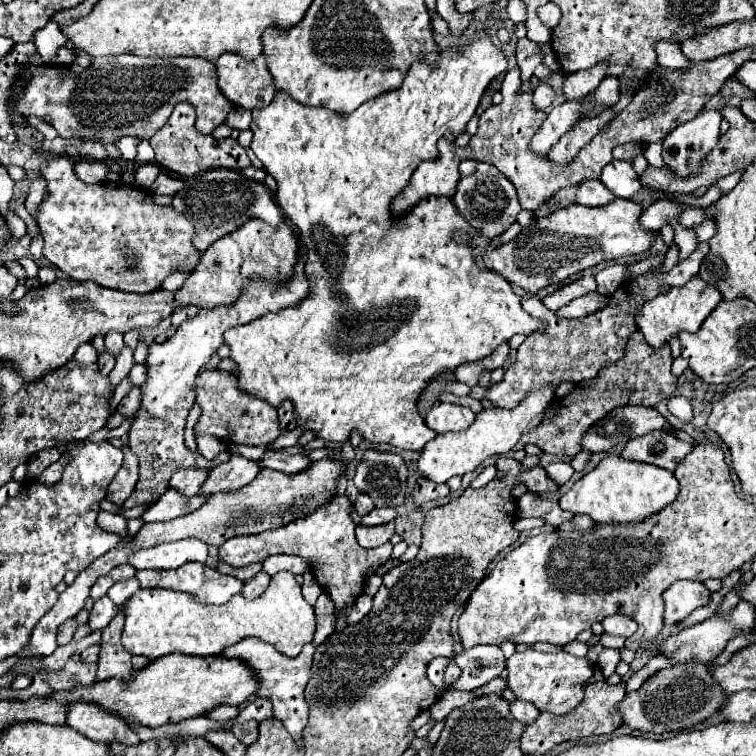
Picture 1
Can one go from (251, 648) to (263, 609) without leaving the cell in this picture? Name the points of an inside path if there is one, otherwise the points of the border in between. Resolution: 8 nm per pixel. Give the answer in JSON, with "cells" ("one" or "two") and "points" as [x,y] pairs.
{"cells":"two","points":[[223,654],[228,647],[248,637],[257,637],[266,643],[271,643],[282,655],[289,658],[296,658],[308,643],[312,643]]}

